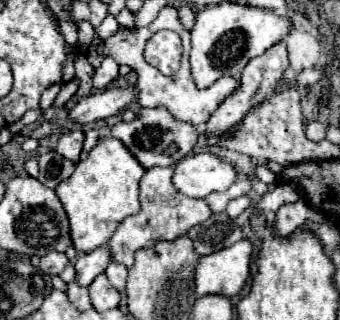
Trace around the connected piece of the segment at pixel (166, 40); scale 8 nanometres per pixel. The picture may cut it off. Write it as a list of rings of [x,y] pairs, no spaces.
[[[160,31],[154,33],[144,49],[144,59],[158,67],[160,73],[172,75],[176,69],[180,69],[180,57],[182,57],[182,43],[180,37],[172,31]]]

